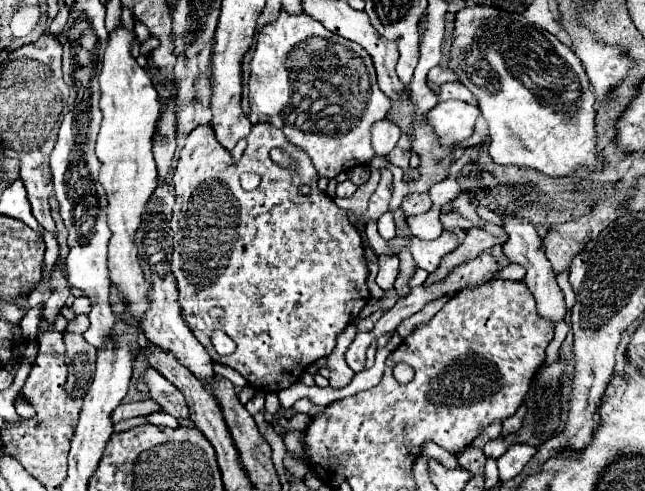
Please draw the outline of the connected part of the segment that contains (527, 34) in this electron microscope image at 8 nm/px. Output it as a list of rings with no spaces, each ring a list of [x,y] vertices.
[[[485,4],[461,8],[455,14],[449,70],[453,70],[459,82],[479,100],[481,116],[487,120],[491,134],[489,154],[497,164],[531,166],[549,176],[567,176],[579,166],[589,166],[589,170],[603,166],[603,162],[595,158],[595,96],[589,90],[589,78],[581,60],[569,46],[559,42],[557,36],[527,22],[523,14],[507,14],[505,10]]]

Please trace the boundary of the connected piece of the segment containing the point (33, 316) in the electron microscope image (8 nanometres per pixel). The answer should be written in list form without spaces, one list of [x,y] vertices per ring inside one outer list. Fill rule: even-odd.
[[[33,308],[33,310],[29,310],[25,316],[23,316],[23,320],[21,320],[21,332],[23,332],[23,338],[27,340],[27,342],[31,342],[31,340],[35,340],[35,334],[37,334],[37,326],[39,326],[39,316],[37,316],[37,308]]]

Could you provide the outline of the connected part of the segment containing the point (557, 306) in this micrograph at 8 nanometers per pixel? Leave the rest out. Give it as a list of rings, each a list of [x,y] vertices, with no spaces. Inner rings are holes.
[[[503,216],[505,218],[505,232],[509,234],[509,240],[507,244],[503,246],[503,252],[505,256],[511,260],[511,262],[517,262],[519,266],[523,266],[527,270],[525,274],[525,284],[529,286],[531,294],[535,296],[535,302],[537,302],[537,314],[545,320],[549,320],[553,326],[561,320],[565,320],[565,314],[567,314],[567,308],[565,308],[565,302],[563,302],[563,294],[555,282],[555,274],[553,270],[549,270],[549,262],[545,258],[545,254],[541,254],[541,236],[539,232],[525,220],[521,218],[515,218],[515,216]]]

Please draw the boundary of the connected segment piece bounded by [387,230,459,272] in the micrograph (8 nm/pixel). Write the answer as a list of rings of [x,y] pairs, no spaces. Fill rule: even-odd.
[[[443,230],[441,236],[437,240],[421,240],[421,238],[415,238],[415,236],[395,236],[391,240],[387,240],[391,252],[397,256],[403,248],[407,248],[413,258],[415,258],[415,264],[427,272],[433,272],[437,266],[439,266],[439,260],[455,250],[459,246],[457,242],[457,236],[449,230]]]

